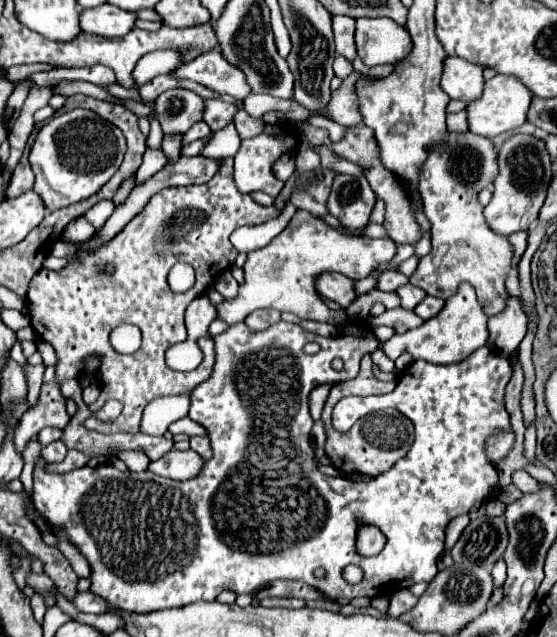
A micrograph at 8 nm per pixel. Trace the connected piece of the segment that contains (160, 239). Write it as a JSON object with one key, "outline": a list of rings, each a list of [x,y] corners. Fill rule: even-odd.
{"outline":[[[223,159],[219,171],[213,175],[213,179],[209,183],[189,185],[189,187],[173,187],[173,189],[169,187],[165,191],[155,193],[151,197],[151,201],[145,205],[145,209],[139,215],[135,215],[135,219],[131,219],[129,225],[109,241],[109,245],[97,249],[95,253],[91,253],[87,257],[81,257],[77,263],[73,263],[61,271],[41,269],[39,275],[33,277],[33,281],[29,283],[29,293],[27,293],[27,301],[25,301],[27,313],[31,317],[31,327],[35,329],[37,337],[51,343],[57,351],[58,362],[55,366],[55,381],[77,378],[84,369],[83,357],[87,357],[91,353],[99,353],[105,357],[103,365],[99,369],[101,371],[101,395],[95,403],[89,405],[93,415],[85,421],[87,429],[97,429],[101,433],[111,433],[111,431],[135,433],[135,431],[139,431],[139,421],[141,421],[143,409],[151,399],[155,399],[159,395],[181,395],[185,391],[195,389],[199,383],[203,383],[211,377],[213,365],[215,365],[213,339],[199,339],[197,341],[203,351],[203,361],[197,369],[193,369],[189,373],[169,369],[165,363],[165,351],[171,345],[187,339],[185,309],[195,297],[199,297],[201,293],[205,293],[213,285],[215,273],[211,271],[211,265],[233,265],[235,263],[235,257],[239,251],[233,249],[229,235],[237,227],[261,225],[269,219],[277,219],[279,215],[281,215],[279,209],[261,207],[259,203],[253,201],[251,195],[237,193],[235,185],[233,185],[233,159]],[[175,263],[189,263],[195,269],[197,283],[187,293],[173,293],[169,289],[167,275]],[[101,265],[113,265],[115,271],[111,275],[105,275],[105,273],[101,273]],[[121,323],[137,325],[143,335],[141,347],[131,355],[117,353],[109,343],[111,331]],[[109,399],[117,399],[123,403],[121,415],[113,423],[105,423],[95,417],[95,413]]]}

